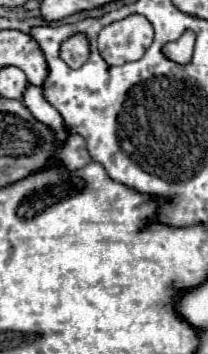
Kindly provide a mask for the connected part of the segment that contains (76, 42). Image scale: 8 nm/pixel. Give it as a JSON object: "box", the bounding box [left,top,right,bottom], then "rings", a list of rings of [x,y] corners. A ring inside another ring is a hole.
{"box":[61,35,89,69],"rings":[[[75,35],[75,37],[67,39],[61,45],[61,57],[69,67],[73,67],[73,69],[81,67],[89,57],[89,43],[87,43],[85,35]]]}

